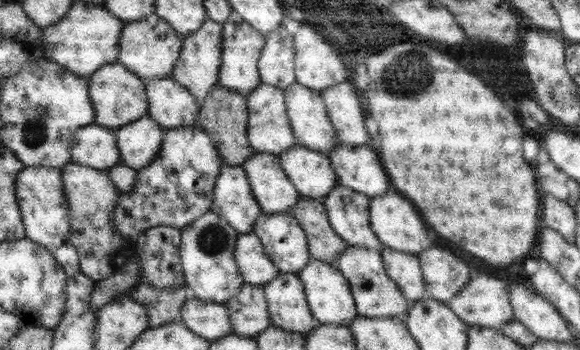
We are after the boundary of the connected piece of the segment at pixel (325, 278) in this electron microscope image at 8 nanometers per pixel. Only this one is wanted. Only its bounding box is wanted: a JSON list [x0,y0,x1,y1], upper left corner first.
[297,258,358,327]

